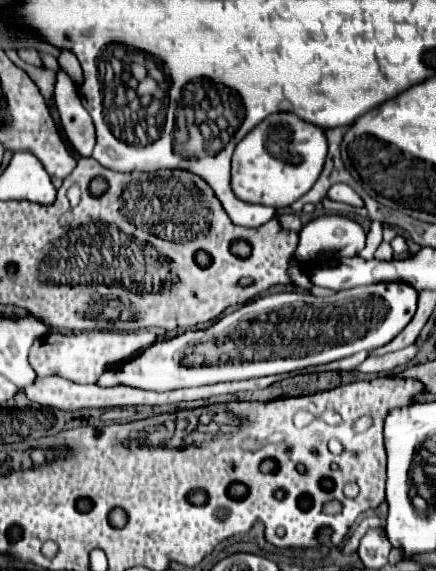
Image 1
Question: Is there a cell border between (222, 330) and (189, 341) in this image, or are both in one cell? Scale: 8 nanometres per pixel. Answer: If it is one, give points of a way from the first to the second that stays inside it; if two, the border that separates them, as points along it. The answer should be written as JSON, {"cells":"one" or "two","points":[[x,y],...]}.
{"cells":"one","points":[[206,337]]}

